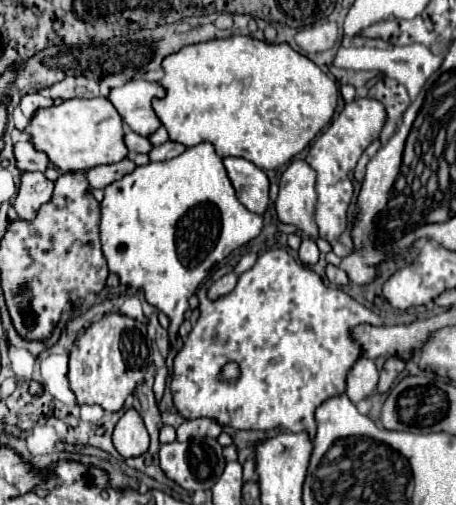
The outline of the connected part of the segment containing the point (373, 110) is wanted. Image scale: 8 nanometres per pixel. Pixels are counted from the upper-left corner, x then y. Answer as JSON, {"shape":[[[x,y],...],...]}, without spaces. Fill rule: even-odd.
{"shape":[[[357,98],[351,104],[343,108],[339,118],[335,118],[329,126],[327,132],[321,134],[321,138],[309,148],[307,162],[315,168],[317,172],[315,189],[318,202],[315,211],[315,222],[319,228],[319,236],[327,240],[333,246],[333,252],[337,256],[347,256],[349,250],[345,250],[339,242],[337,236],[345,230],[347,226],[347,206],[351,202],[351,172],[363,154],[363,150],[379,138],[379,132],[385,122],[385,110],[381,102],[375,102],[371,98]]]}

